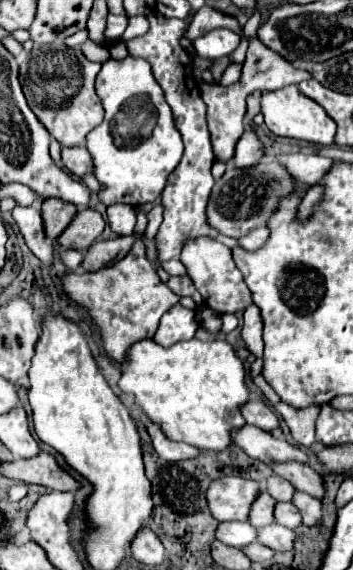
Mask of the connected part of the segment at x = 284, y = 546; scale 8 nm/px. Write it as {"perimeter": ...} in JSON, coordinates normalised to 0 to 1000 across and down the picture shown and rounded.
{"perimeter":[[[751,923],[745,930],[734,930],[734,951],[785,965],[785,968],[813,968],[830,961],[830,951],[841,944],[841,933],[836,930],[819,930],[807,923]]]}

